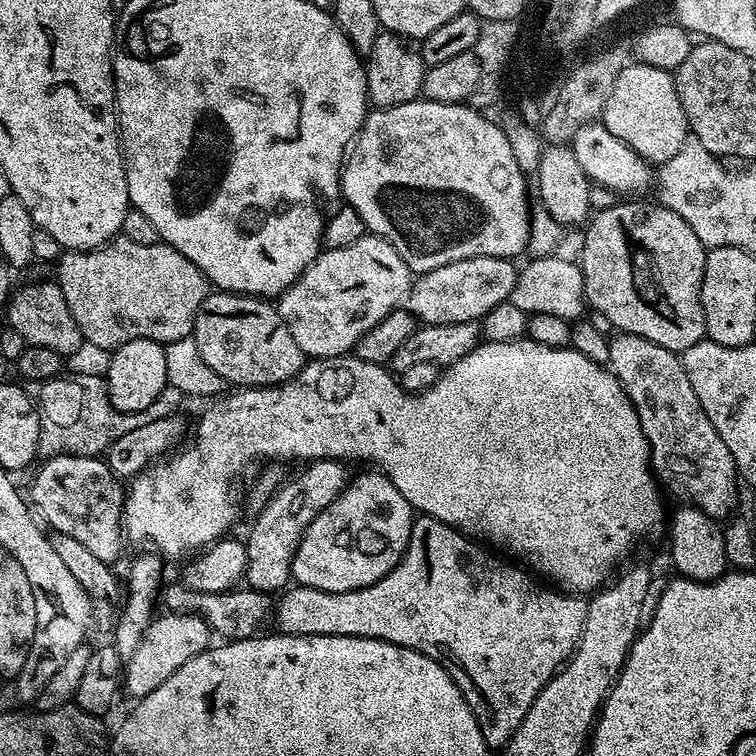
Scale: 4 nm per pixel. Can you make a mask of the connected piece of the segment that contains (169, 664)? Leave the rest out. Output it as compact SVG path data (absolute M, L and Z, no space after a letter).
M182 612L163 615L157 615L153 619L152 625L140 637L140 644L134 654L127 659L122 688L125 693L129 692L132 698L139 698L158 690L158 686L162 686L162 682L166 682L170 674L186 666L190 658L209 647L210 625L205 622L204 617Z

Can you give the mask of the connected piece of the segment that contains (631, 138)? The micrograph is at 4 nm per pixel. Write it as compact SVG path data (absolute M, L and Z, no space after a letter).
M647 62L629 63L614 82L602 117L602 123L614 138L626 142L649 165L665 164L678 150L689 143L688 119L682 110L682 102L676 93L673 73Z

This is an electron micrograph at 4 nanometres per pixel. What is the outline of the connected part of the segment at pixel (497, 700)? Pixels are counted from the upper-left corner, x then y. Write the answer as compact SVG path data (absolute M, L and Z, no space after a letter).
M417 515L404 557L378 582L353 592L289 587L279 597L280 609L276 612L279 631L286 636L365 636L413 648L441 662L453 660L456 664L449 663L447 670L476 715L488 747L503 749L522 726L538 694L576 651L584 633L588 606L579 595L555 587L543 588L541 581L519 563L507 564L503 555L495 556L487 550L492 551L445 520Z

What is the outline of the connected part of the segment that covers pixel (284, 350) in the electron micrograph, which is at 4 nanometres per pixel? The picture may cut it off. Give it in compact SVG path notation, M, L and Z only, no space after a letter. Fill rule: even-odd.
M213 291L202 302L196 315L194 337L198 352L205 359L207 366L221 376L224 382L232 386L271 386L285 384L294 380L304 369L306 357L302 346L294 342L294 334L286 330L279 311L272 308L267 299L258 296L245 296L234 292Z

